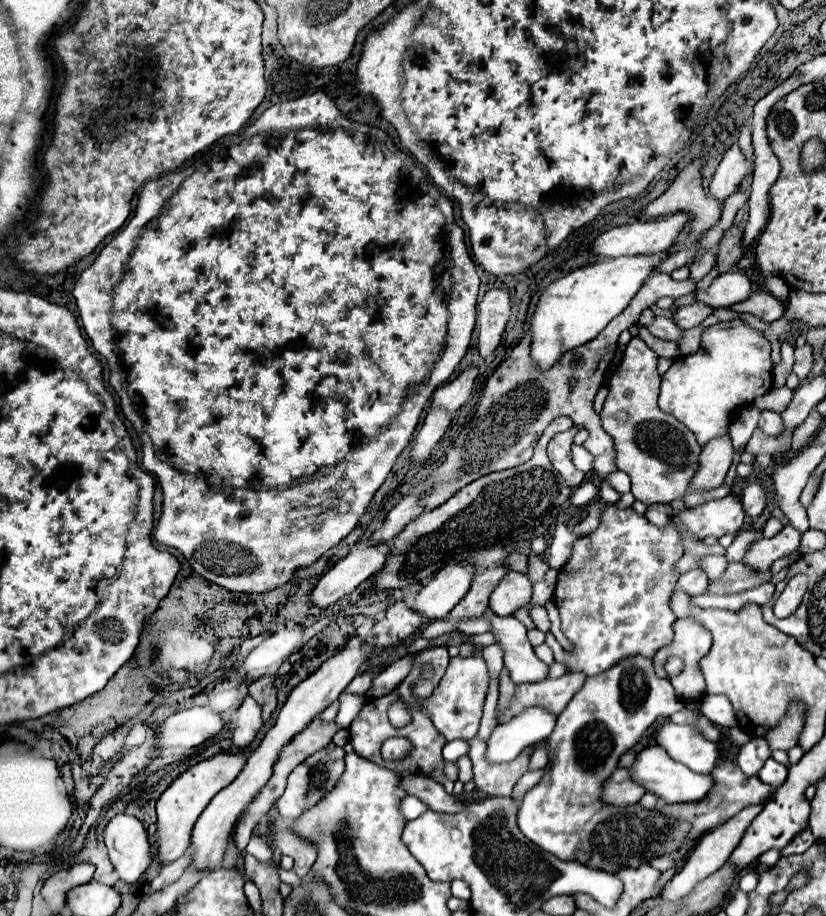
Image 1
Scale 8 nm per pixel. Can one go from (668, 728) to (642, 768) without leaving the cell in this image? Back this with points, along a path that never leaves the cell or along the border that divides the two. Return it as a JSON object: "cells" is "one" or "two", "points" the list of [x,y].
{"cells":"two","points":[[654,744],[661,746],[670,755],[670,758],[672,758],[672,760],[685,764],[690,770],[693,770],[694,772],[700,774],[710,774]]}

